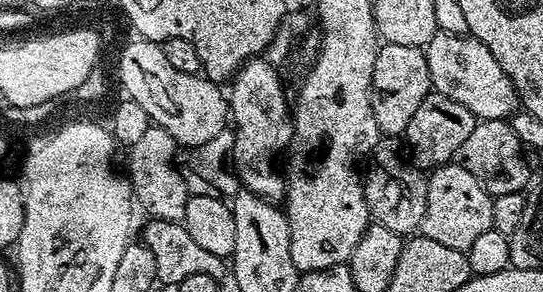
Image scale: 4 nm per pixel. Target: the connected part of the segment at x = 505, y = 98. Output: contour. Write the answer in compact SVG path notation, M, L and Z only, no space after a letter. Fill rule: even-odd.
M439 30L424 49L431 87L437 93L448 96L448 100L464 104L464 108L468 108L468 112L472 112L475 119L506 120L519 109L518 93L514 91L508 72L500 68L496 56L492 56L492 52L488 52L486 45L478 38L470 34L449 34Z

